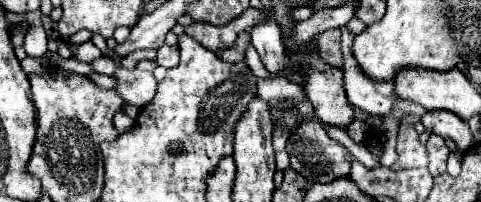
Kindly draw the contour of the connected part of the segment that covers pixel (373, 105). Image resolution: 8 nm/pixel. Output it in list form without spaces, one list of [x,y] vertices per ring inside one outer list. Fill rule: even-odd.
[[[343,27],[341,31],[343,31],[341,49],[345,57],[343,77],[345,77],[345,91],[349,103],[369,115],[381,115],[381,117],[387,115],[393,107],[393,101],[397,101],[393,93],[393,81],[369,79],[369,75],[365,75],[361,67],[357,67],[357,61],[353,59],[351,45],[355,35],[347,27]]]

